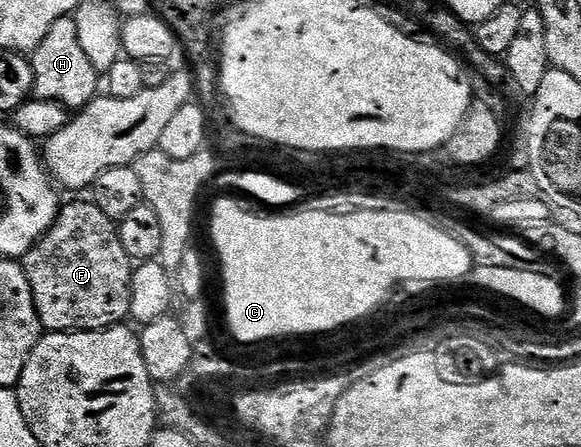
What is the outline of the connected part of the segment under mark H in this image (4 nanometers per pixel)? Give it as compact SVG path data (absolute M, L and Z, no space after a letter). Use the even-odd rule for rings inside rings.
M74 16L53 23L49 35L30 58L35 76L34 96L40 101L56 101L68 111L78 111L94 101L101 89L100 74L95 72L88 46L79 38L79 25Z

